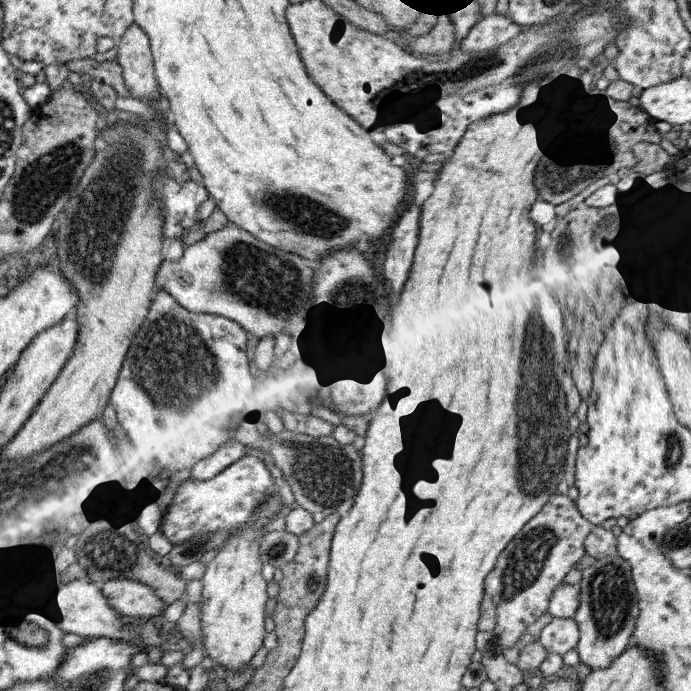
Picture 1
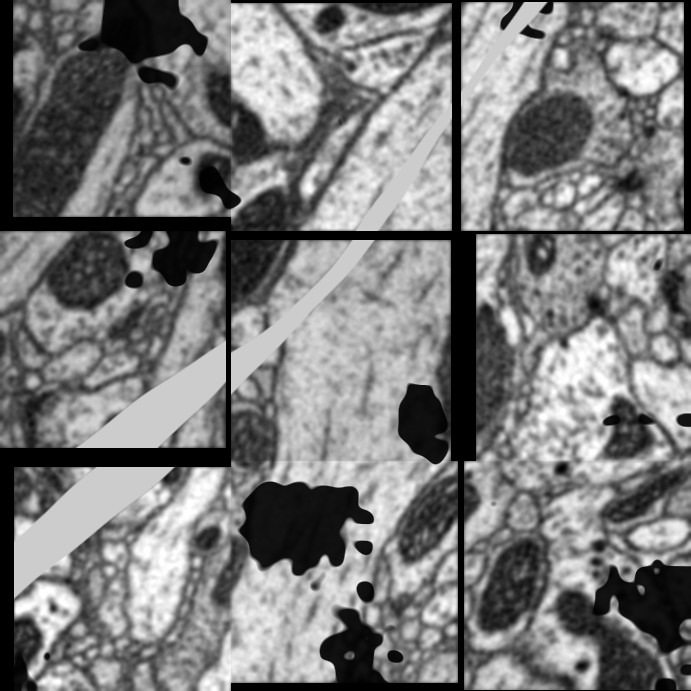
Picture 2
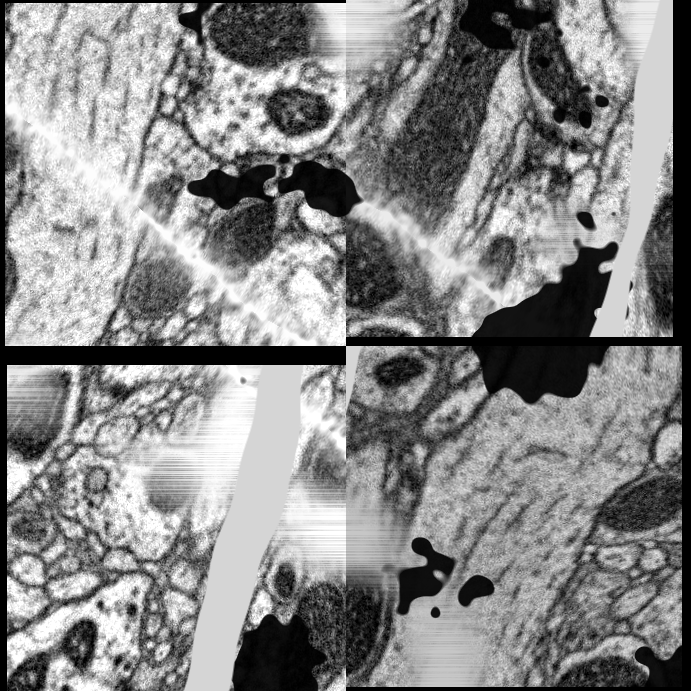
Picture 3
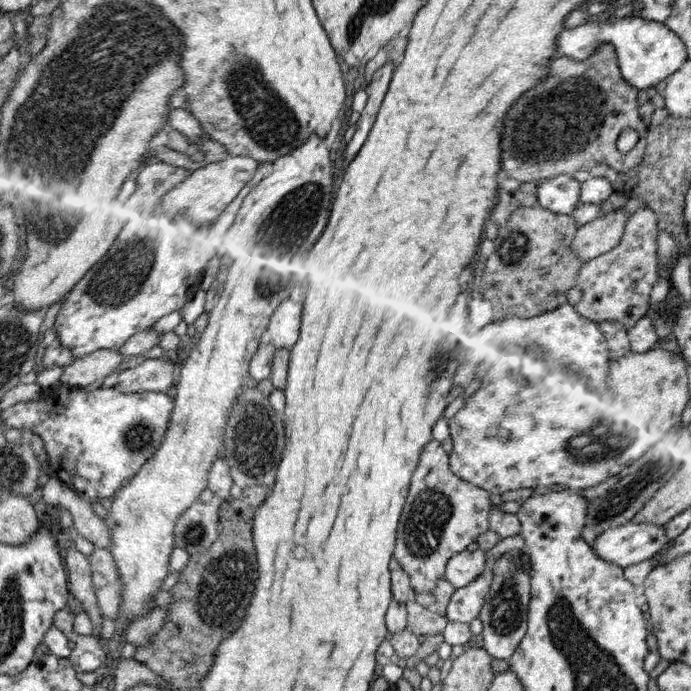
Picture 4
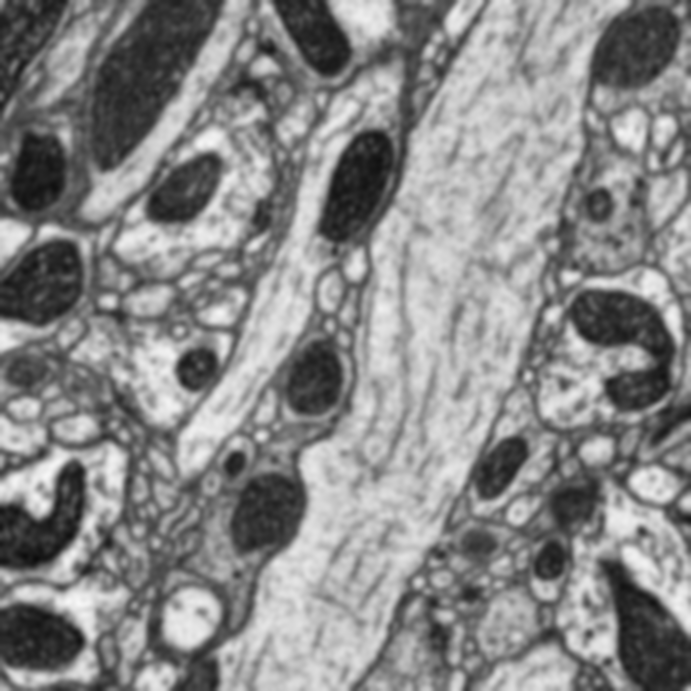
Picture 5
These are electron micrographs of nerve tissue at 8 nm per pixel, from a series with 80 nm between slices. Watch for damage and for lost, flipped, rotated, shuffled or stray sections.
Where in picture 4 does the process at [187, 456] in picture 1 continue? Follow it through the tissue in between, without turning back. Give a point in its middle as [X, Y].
[83, 371]

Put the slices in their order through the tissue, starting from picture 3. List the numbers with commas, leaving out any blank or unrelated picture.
3, 5, 4, 2, 1

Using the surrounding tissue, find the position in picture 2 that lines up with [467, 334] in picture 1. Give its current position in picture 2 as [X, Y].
[375, 308]

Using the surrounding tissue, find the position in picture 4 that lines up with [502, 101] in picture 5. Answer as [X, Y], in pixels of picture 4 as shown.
[417, 155]

